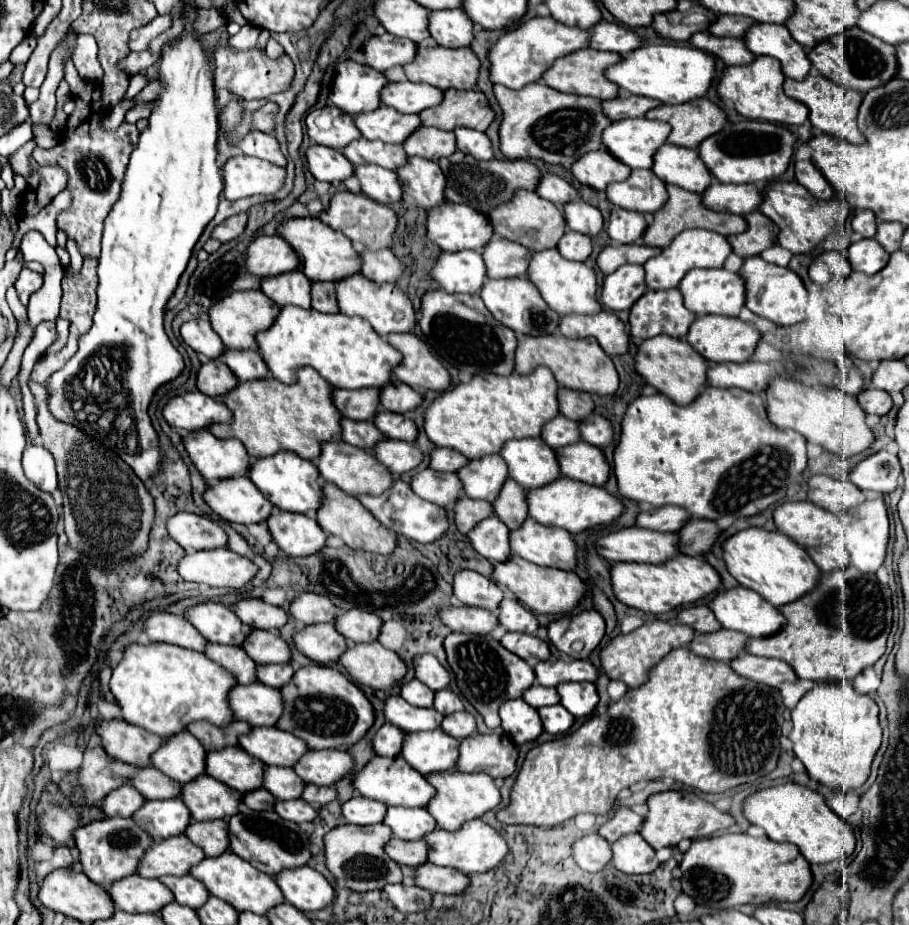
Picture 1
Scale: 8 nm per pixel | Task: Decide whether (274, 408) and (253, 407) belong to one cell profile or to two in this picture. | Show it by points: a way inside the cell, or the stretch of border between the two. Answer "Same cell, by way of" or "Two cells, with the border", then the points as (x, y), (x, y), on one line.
Same cell, by way of (263, 402)

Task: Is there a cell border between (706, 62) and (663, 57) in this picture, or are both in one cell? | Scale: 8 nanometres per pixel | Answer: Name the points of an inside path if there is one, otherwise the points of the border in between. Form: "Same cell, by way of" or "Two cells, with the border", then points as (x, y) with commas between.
Same cell, by way of (685, 56)

